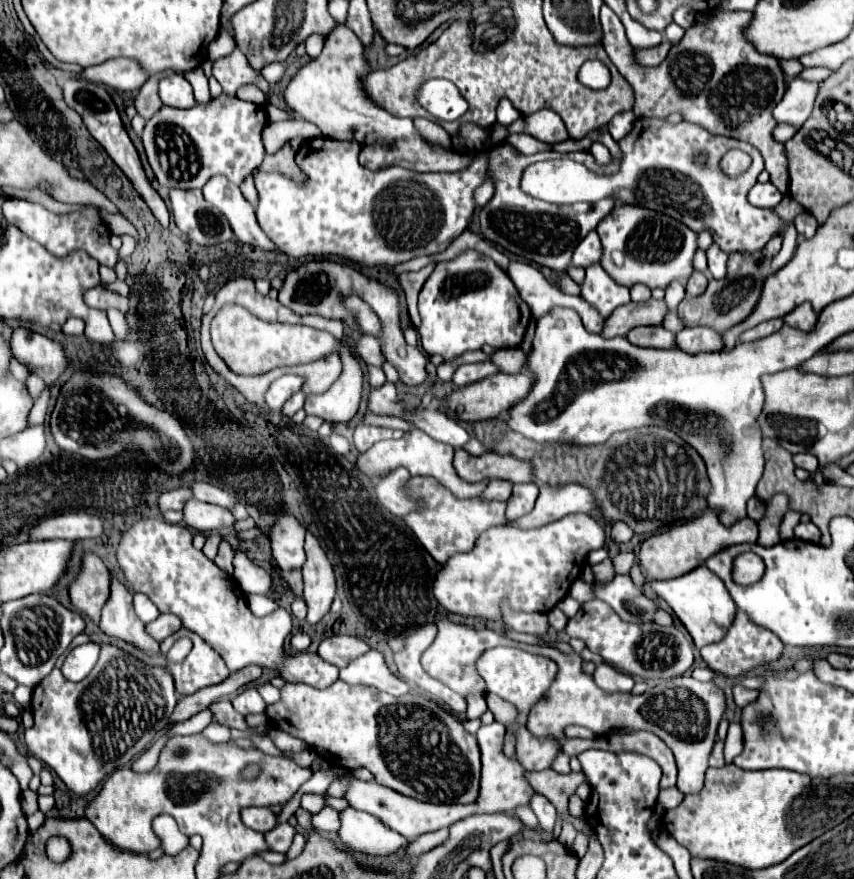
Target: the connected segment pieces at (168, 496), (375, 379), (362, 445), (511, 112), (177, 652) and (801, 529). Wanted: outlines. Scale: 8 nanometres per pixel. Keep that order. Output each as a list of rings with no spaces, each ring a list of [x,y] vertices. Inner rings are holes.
[[[176,489],[176,491],[168,491],[168,493],[162,493],[160,495],[160,511],[168,511],[168,509],[174,509],[174,511],[182,511],[184,509],[184,503],[188,499],[192,499],[192,489]]]
[[[366,365],[366,369],[368,369],[368,381],[370,381],[370,385],[372,385],[372,387],[380,387],[380,385],[386,381],[386,377],[384,377],[384,371],[382,371],[380,367]]]
[[[358,425],[354,431],[354,445],[360,453],[368,451],[376,441],[382,439],[400,439],[404,431],[396,429],[382,429],[382,427],[368,427],[368,425]]]
[[[502,99],[498,103],[496,111],[498,111],[498,123],[504,123],[504,125],[508,125],[520,117],[520,113],[514,109],[514,105],[508,99]]]
[[[178,639],[178,641],[172,645],[172,649],[168,651],[168,659],[170,659],[170,661],[182,661],[182,659],[190,653],[190,649],[192,649],[192,643],[190,643],[188,639]]]
[[[798,523],[796,529],[794,529],[794,537],[802,539],[802,541],[818,543],[820,541],[820,531],[816,529],[814,523]]]

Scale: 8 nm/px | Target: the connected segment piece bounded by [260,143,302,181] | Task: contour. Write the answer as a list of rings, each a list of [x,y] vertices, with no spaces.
[[[286,143],[278,153],[266,155],[266,157],[264,157],[264,165],[260,165],[260,169],[264,169],[264,171],[268,171],[268,169],[280,169],[282,173],[288,173],[290,177],[302,181],[302,179],[300,179],[302,175],[300,175],[300,171],[296,169],[296,163],[294,163],[294,155],[296,155],[296,151]]]

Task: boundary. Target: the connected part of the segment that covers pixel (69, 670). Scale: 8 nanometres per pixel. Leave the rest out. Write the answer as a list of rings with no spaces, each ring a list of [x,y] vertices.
[[[94,641],[72,649],[62,663],[62,675],[68,677],[68,681],[82,681],[96,665],[98,655],[100,655],[100,645]]]

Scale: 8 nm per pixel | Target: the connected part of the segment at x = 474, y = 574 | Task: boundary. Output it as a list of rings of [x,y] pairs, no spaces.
[[[570,515],[538,529],[518,529],[512,525],[490,527],[480,535],[480,541],[470,553],[458,553],[456,557],[450,557],[446,561],[446,565],[436,575],[434,595],[440,601],[440,605],[452,613],[484,619],[500,619],[500,601],[504,597],[508,597],[510,605],[518,611],[548,613],[558,601],[562,601],[568,595],[570,585],[578,579],[586,563],[586,555],[592,549],[604,547],[604,539],[604,529],[590,515]]]

